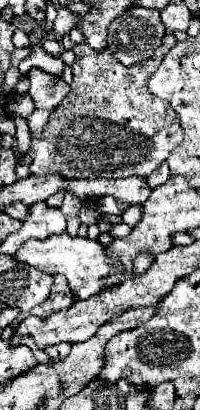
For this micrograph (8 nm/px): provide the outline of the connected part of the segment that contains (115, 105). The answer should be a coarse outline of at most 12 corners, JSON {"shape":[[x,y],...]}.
{"shape":[[76,43],[32,175],[148,177],[184,133],[148,79]]}

